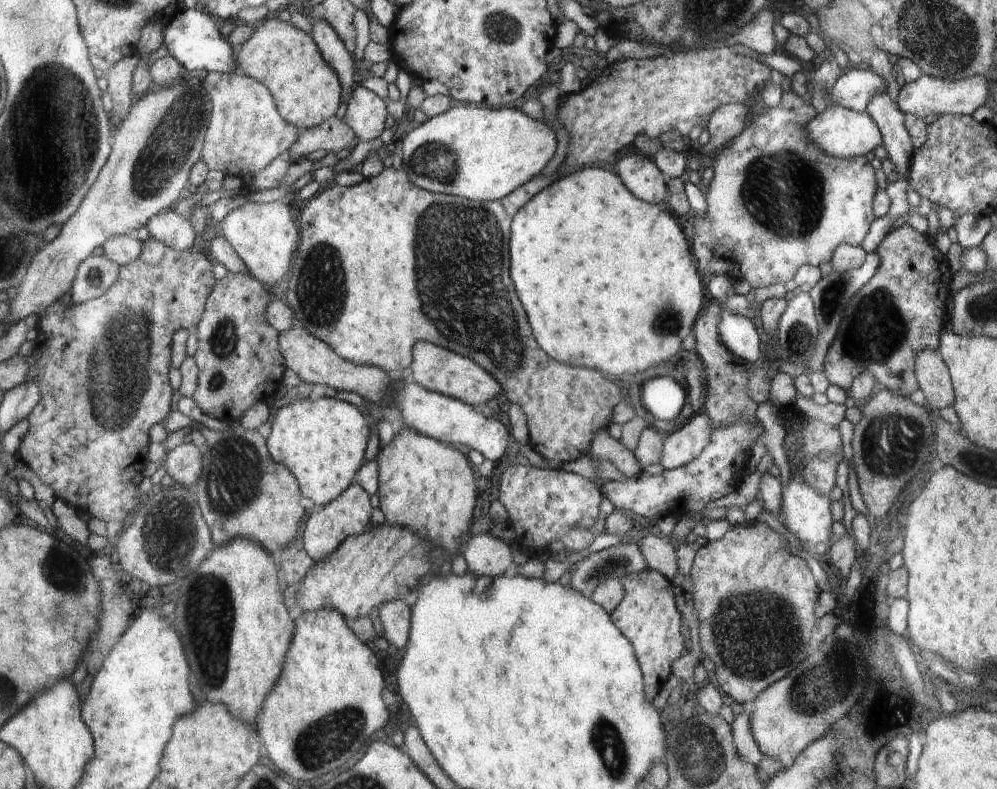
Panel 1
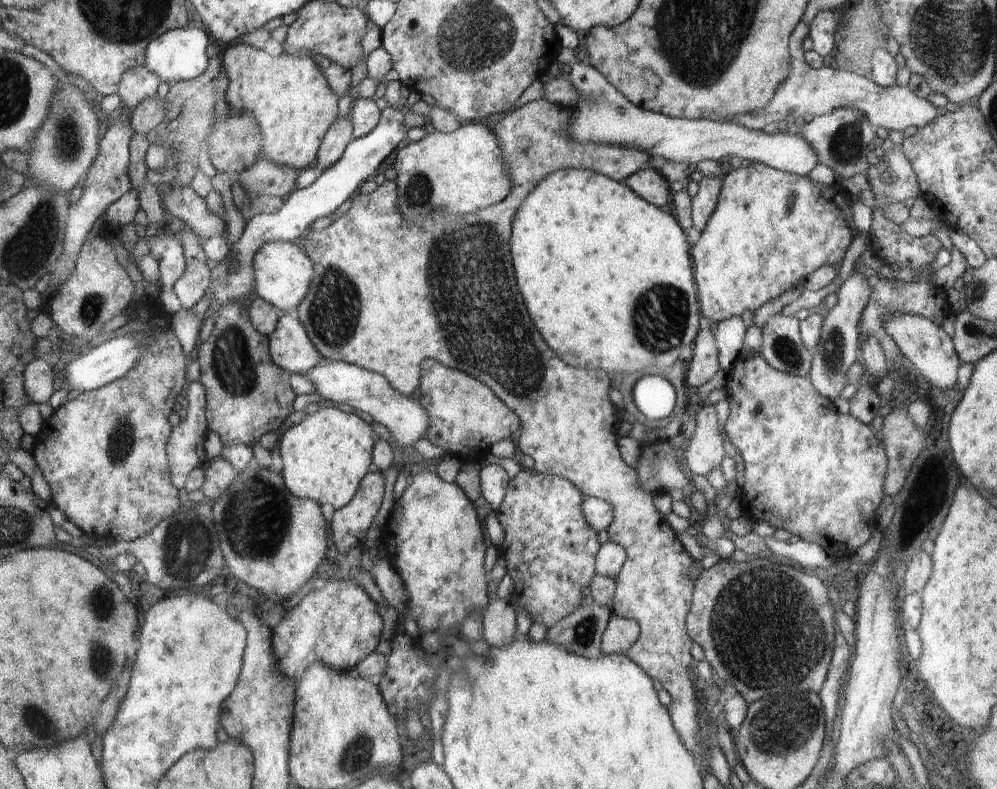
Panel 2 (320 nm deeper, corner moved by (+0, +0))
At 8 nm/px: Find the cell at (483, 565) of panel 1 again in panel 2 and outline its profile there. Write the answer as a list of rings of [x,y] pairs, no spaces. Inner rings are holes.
[[[492,598],[482,618],[484,638],[490,646],[508,648],[518,637],[515,608],[509,600]]]

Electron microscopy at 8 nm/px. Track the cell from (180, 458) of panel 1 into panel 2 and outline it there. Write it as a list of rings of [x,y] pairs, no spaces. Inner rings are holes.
[[[222,457],[213,459],[205,472],[204,482],[199,490],[209,502],[216,500],[222,492],[226,492],[226,488],[230,487],[230,482],[237,474],[230,462]]]

